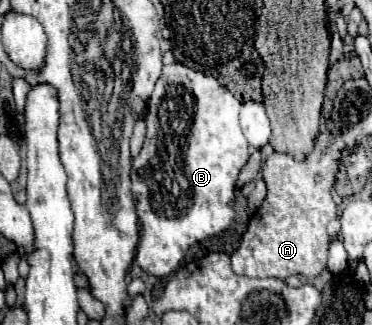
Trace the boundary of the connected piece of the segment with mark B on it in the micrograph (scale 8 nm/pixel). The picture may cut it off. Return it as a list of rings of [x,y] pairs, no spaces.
[[[181,63],[165,65],[153,95],[147,103],[147,137],[141,153],[133,159],[133,197],[141,221],[141,237],[135,263],[149,275],[171,275],[183,261],[187,249],[221,231],[233,221],[231,201],[235,197],[235,181],[241,167],[249,159],[249,143],[239,127],[241,101],[219,85],[211,75],[187,69]]]

